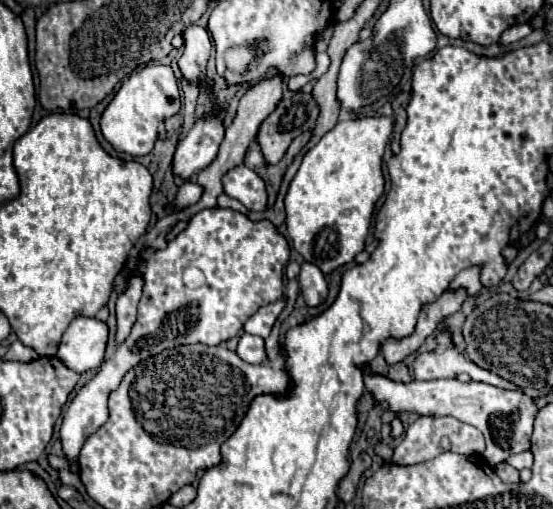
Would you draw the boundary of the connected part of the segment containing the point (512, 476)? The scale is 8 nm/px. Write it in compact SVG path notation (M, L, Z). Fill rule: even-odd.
M499 464L499 466L495 466L495 472L497 472L497 476L503 480L503 482L519 482L519 470L517 468L513 468L513 466L509 466L509 464Z

